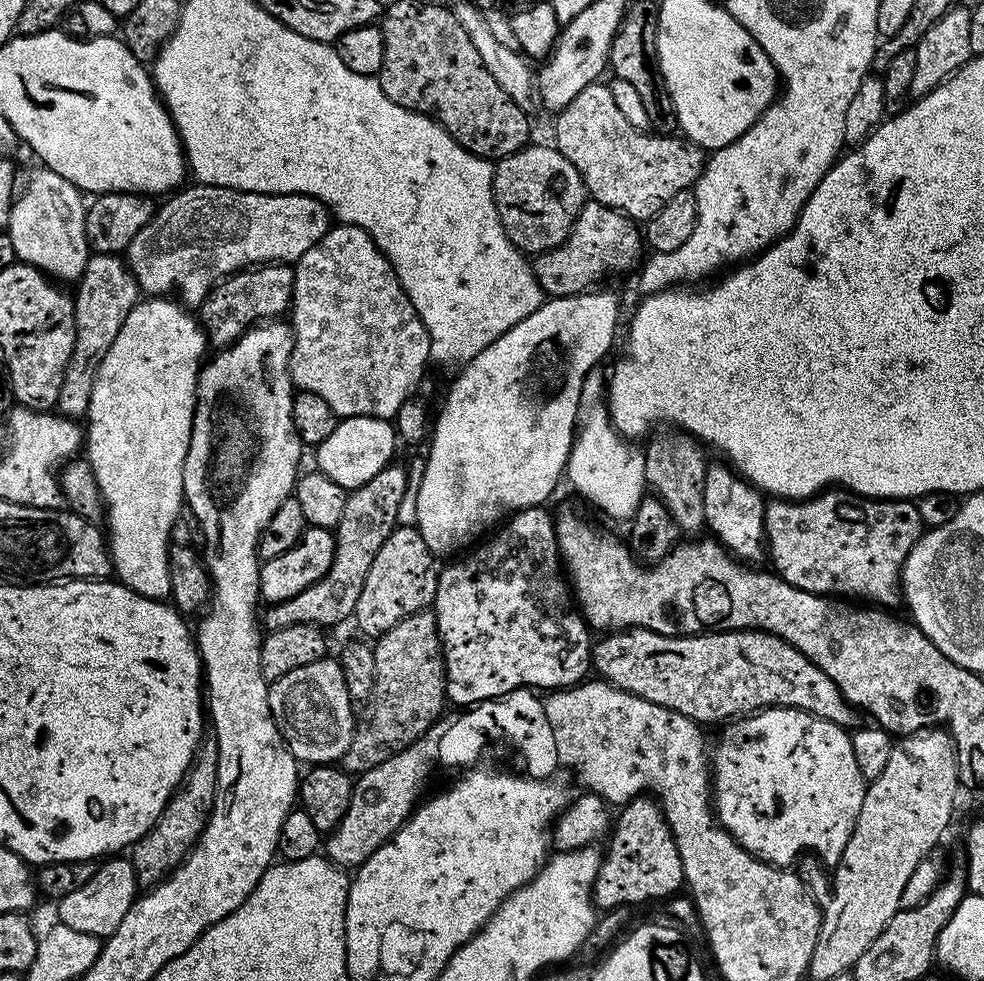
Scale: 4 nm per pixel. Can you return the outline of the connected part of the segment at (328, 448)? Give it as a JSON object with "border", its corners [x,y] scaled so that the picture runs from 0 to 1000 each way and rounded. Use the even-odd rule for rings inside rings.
{"border":[[[352,424],[342,431],[339,442],[331,451],[320,454],[320,476],[331,487],[339,487],[343,495],[355,499],[367,497],[380,483],[399,472],[404,445],[397,427],[385,428],[383,424]]]}

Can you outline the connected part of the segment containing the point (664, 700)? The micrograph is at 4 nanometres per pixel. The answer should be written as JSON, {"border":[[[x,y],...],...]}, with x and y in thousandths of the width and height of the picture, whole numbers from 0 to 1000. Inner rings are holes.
{"border":[[[644,640],[632,644],[624,644],[615,647],[613,650],[605,653],[602,662],[602,676],[605,684],[617,696],[623,697],[625,701],[636,703],[640,707],[644,707],[648,712],[657,712],[657,716],[665,716],[669,720],[677,720],[681,724],[685,724],[689,728],[697,728],[697,732],[706,734],[712,740],[721,740],[720,738],[731,739],[733,736],[743,735],[745,732],[751,732],[770,726],[774,722],[810,722],[816,726],[822,726],[824,730],[830,730],[836,734],[842,734],[859,744],[869,744],[875,741],[876,727],[873,722],[869,722],[862,713],[852,703],[850,696],[842,691],[835,683],[831,683],[831,679],[827,679],[827,675],[823,675],[823,671],[819,671],[819,667],[815,667],[807,659],[803,659],[793,648],[787,648],[784,644],[773,644],[771,642],[753,642],[750,644],[725,644],[716,642],[706,648],[674,648],[668,644],[662,644],[655,640]]]}

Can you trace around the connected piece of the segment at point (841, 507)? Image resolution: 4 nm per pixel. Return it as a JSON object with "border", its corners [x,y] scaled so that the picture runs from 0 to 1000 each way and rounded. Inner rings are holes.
{"border":[[[837,499],[820,510],[807,511],[789,508],[776,520],[778,563],[783,571],[785,567],[786,577],[784,576],[784,578],[787,580],[788,586],[795,588],[799,593],[803,593],[807,598],[820,603],[831,603],[834,608],[845,608],[847,610],[865,610],[867,613],[881,614],[883,617],[893,618],[898,622],[910,621],[910,616],[914,617],[916,615],[915,582],[919,580],[919,574],[925,565],[925,561],[933,554],[940,541],[939,532],[934,526],[932,515],[927,510],[888,510],[871,506],[869,502],[861,499]]]}

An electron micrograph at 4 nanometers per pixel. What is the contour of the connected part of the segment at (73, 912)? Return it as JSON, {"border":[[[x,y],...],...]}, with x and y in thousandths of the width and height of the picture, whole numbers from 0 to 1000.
{"border":[[[110,875],[99,884],[96,893],[85,903],[79,903],[79,907],[67,911],[67,915],[60,917],[56,926],[61,933],[58,934],[60,941],[72,944],[74,948],[83,948],[83,952],[109,956],[120,948],[124,936],[128,936],[128,928],[132,928],[139,916],[140,902],[133,876]]]}

